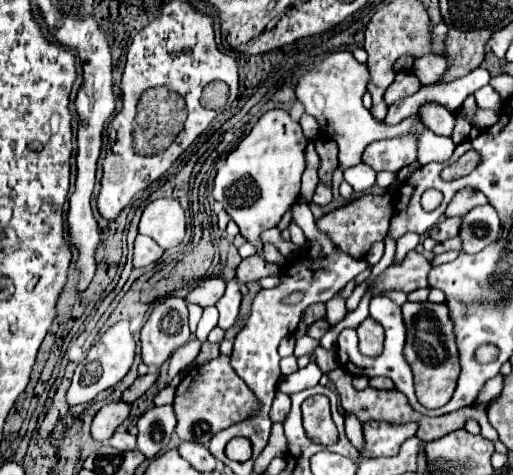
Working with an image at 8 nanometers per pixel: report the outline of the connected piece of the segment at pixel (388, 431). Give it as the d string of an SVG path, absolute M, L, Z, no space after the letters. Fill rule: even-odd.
M366 423L362 429L366 439L366 447L362 451L364 457L392 457L400 451L406 439L416 435L416 423Z

